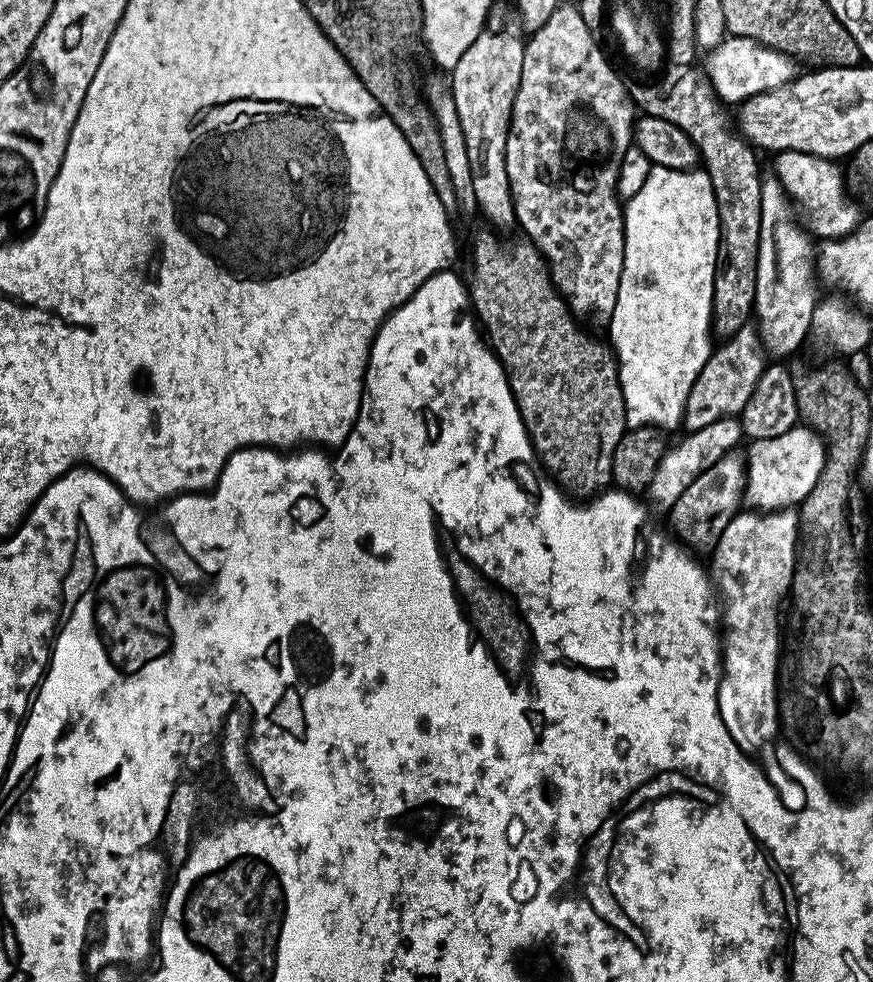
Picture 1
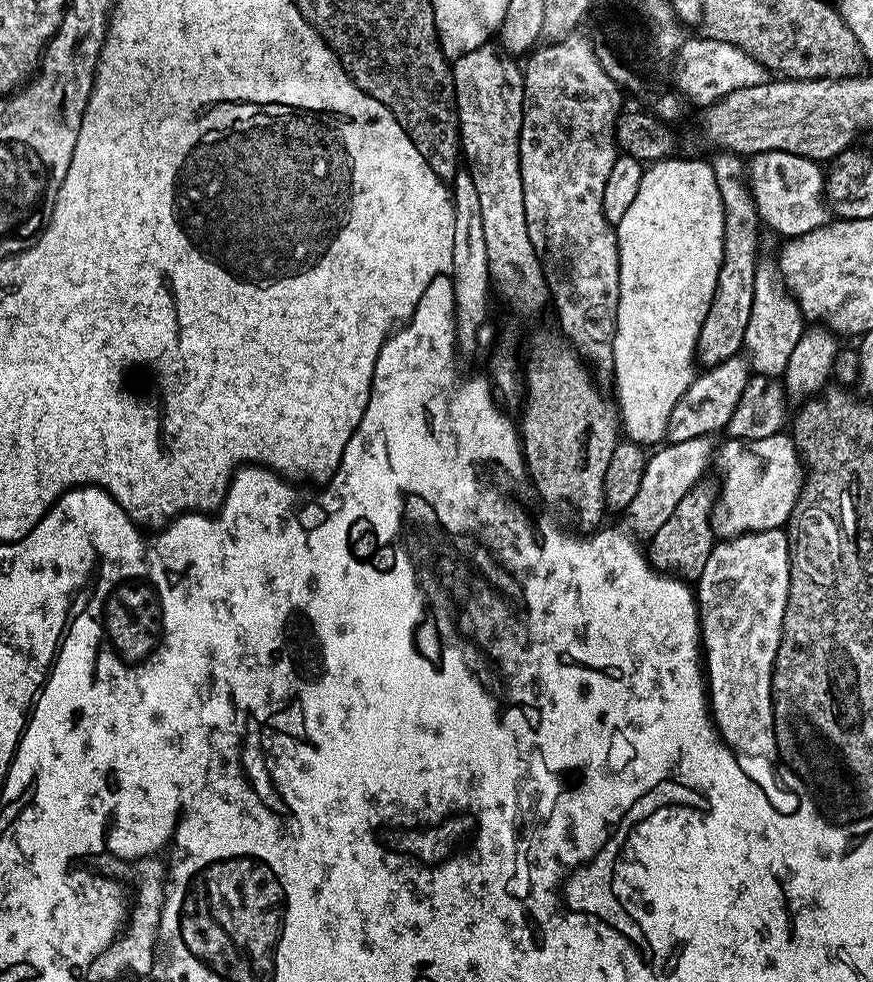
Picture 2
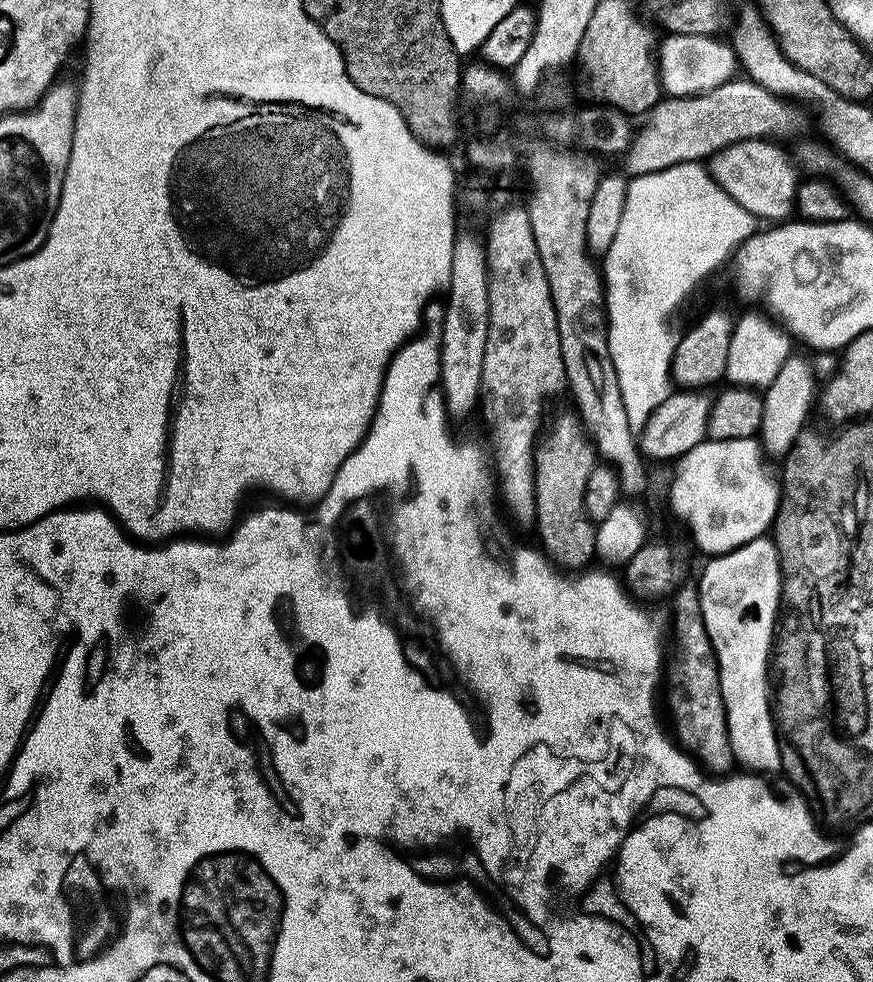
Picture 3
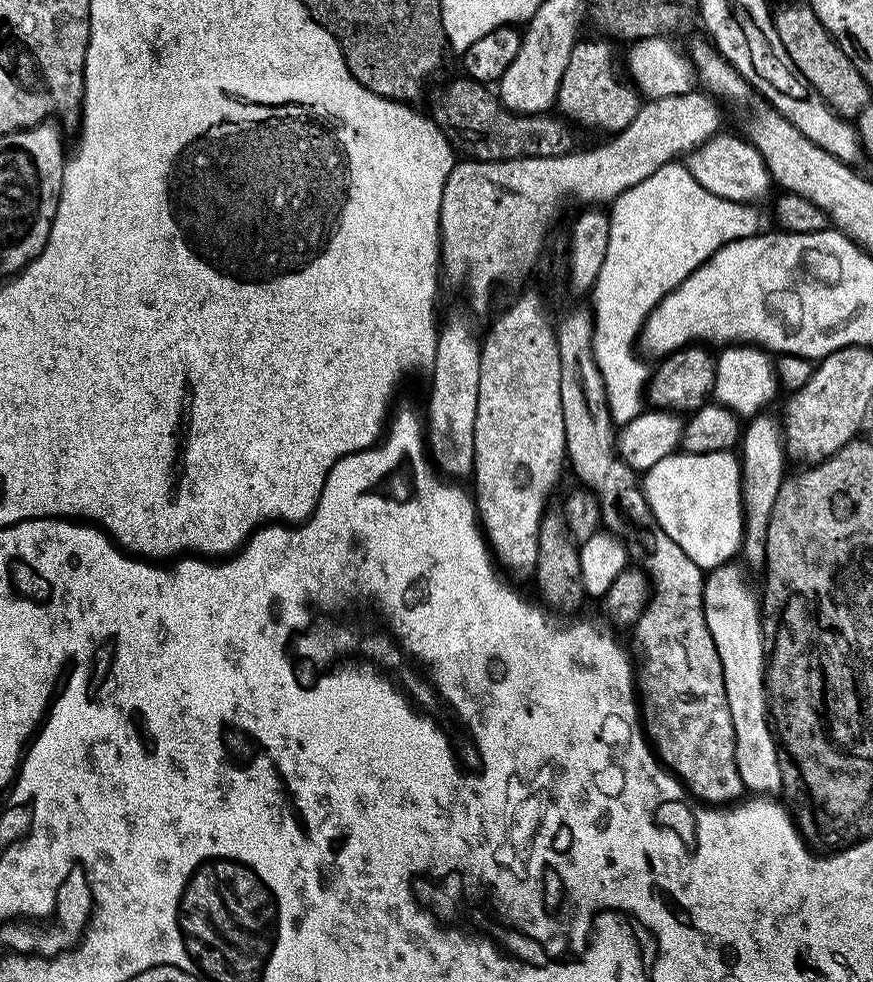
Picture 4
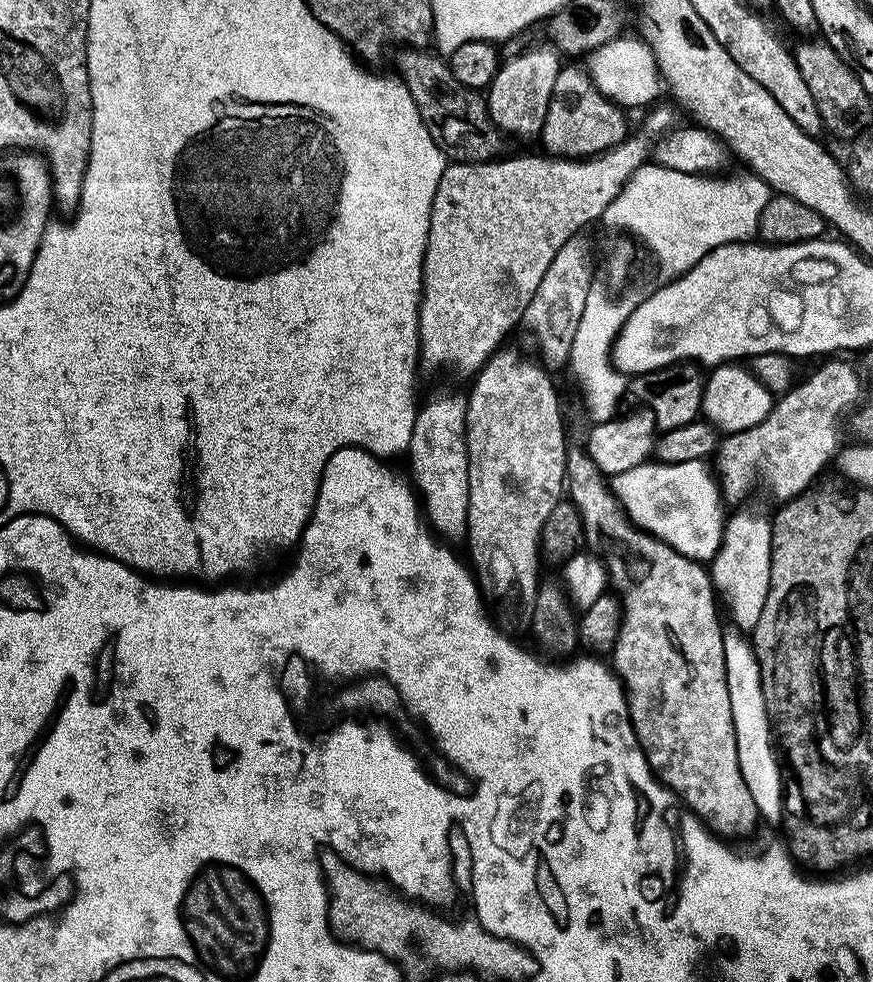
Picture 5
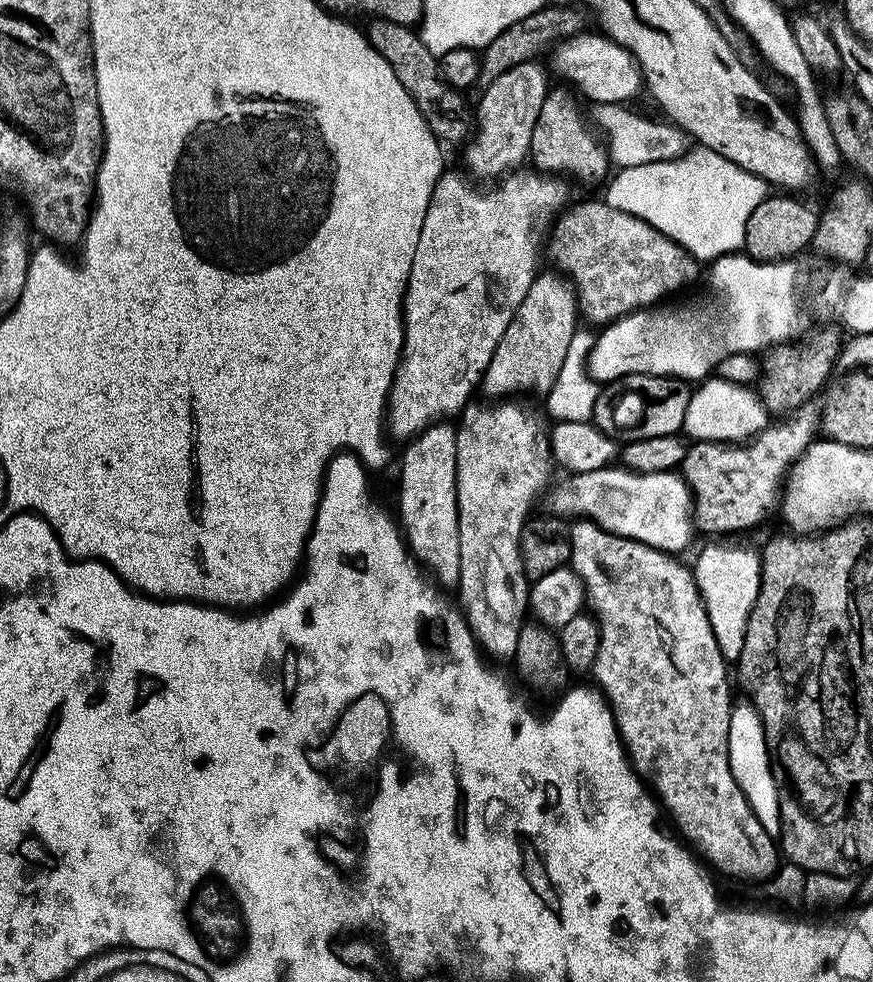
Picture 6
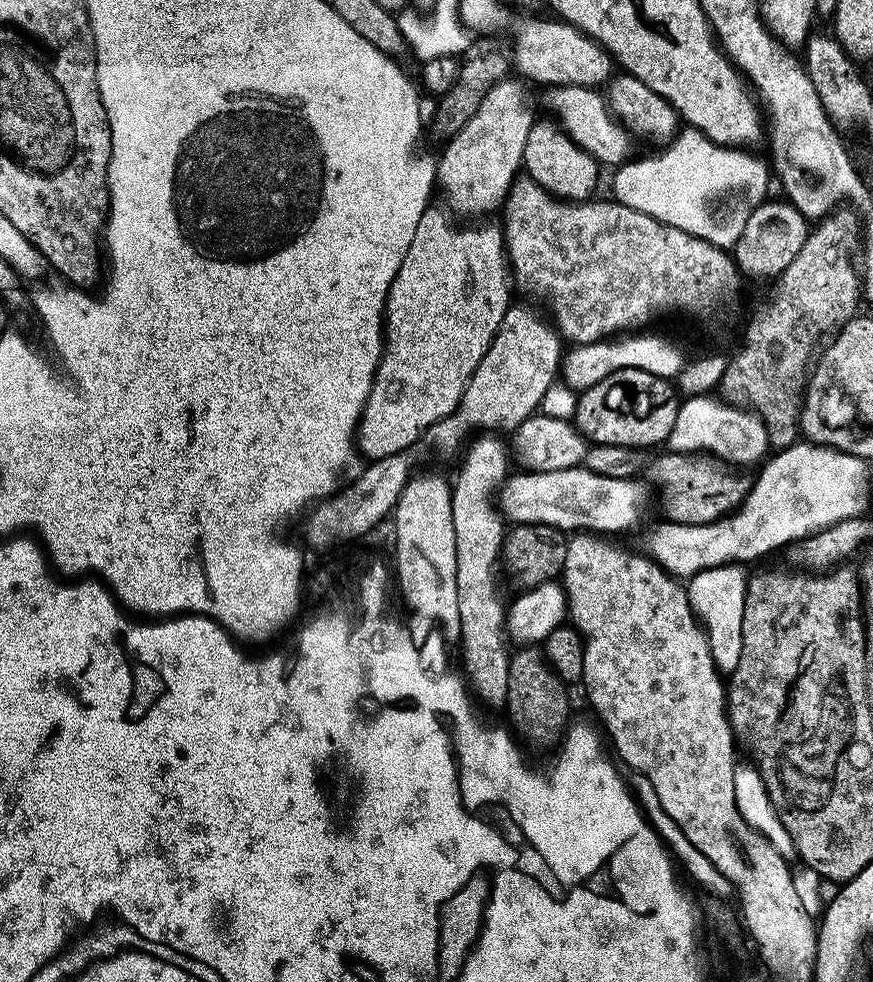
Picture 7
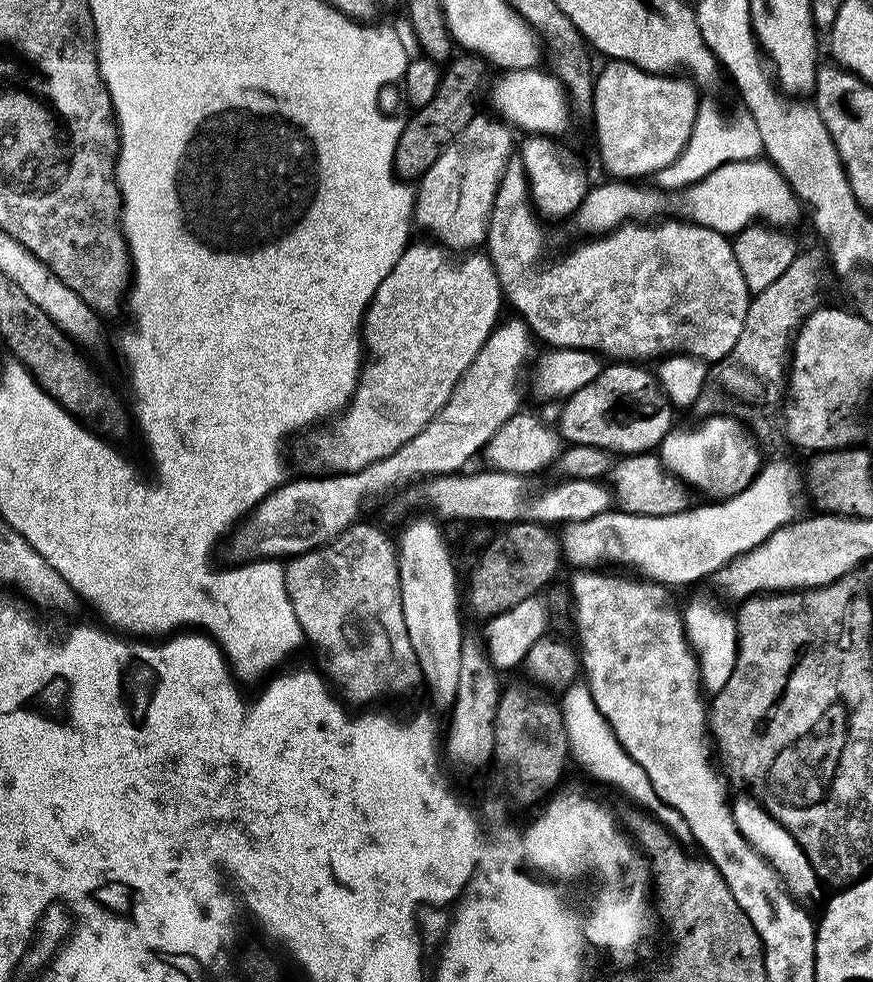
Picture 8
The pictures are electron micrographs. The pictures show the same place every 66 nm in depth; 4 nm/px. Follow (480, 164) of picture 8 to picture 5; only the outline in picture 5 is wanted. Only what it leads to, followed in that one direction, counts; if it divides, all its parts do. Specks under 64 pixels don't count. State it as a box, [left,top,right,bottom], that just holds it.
[486,46,562,137]

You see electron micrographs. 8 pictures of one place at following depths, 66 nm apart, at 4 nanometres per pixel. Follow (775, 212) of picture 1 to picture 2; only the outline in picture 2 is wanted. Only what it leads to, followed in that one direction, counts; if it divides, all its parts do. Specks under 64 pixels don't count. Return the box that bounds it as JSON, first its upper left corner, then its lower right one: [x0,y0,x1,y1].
[743,259,806,378]

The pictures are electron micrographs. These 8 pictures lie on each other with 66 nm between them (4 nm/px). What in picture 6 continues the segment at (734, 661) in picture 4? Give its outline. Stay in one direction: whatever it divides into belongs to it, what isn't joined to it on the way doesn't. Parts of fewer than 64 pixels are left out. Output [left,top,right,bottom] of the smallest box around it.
[728,702,780,838]

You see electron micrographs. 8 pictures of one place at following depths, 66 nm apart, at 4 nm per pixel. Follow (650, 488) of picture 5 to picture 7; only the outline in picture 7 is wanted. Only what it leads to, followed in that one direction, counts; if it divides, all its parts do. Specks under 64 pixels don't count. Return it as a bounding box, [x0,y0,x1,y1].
[498,466,649,534]

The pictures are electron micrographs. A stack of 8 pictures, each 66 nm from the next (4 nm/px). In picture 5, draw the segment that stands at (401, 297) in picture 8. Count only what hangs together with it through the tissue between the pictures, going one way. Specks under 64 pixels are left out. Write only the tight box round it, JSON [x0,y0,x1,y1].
[420,134,650,378]

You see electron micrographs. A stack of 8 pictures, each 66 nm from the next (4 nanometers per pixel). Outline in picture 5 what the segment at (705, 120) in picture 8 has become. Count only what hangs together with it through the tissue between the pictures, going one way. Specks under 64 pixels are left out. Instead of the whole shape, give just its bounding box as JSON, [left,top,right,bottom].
[602,163,770,278]

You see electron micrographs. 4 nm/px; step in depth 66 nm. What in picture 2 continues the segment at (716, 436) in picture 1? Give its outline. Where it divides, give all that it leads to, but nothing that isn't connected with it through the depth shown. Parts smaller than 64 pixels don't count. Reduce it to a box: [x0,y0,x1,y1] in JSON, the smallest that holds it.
[627,436,716,542]

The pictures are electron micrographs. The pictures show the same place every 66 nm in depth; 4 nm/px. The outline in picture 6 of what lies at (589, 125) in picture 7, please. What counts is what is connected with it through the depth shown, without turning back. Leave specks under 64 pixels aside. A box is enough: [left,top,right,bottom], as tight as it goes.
[590,104,689,169]

